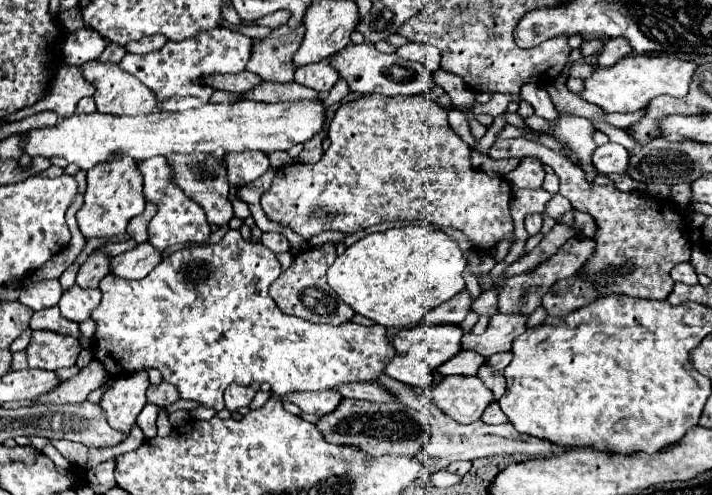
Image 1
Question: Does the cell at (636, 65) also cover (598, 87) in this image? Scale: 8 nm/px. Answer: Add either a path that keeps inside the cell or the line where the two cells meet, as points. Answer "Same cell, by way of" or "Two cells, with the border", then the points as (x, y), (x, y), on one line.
Same cell, by way of (618, 80)

